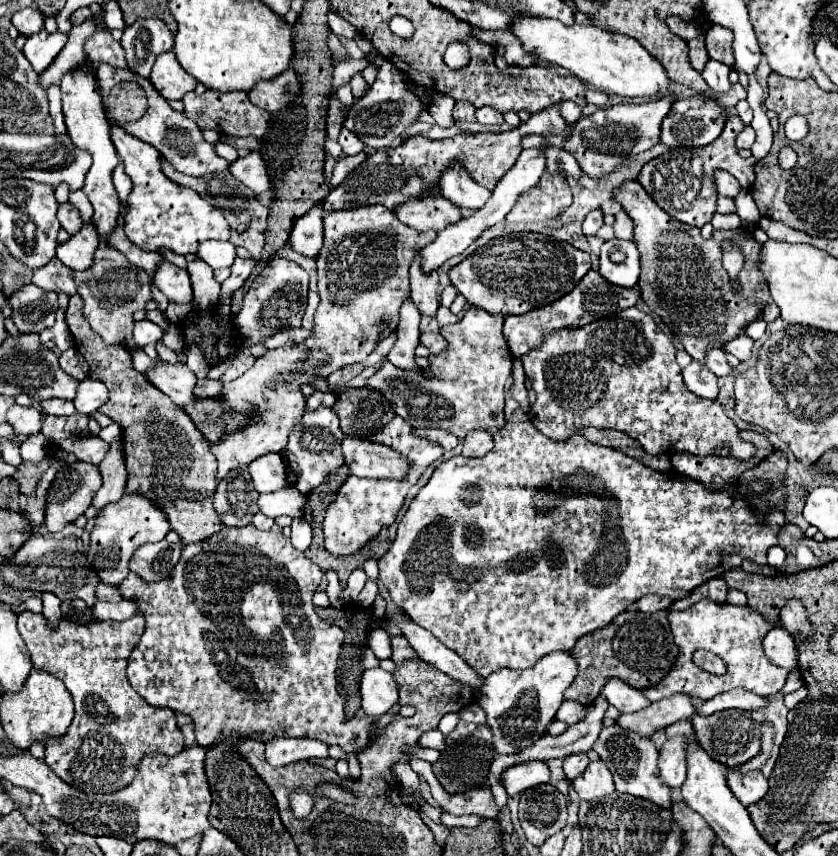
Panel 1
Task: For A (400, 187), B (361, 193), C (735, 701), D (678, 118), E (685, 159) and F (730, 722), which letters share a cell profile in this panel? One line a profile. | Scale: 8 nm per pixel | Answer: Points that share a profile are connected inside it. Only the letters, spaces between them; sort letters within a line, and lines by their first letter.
A B
C
D
E
F

